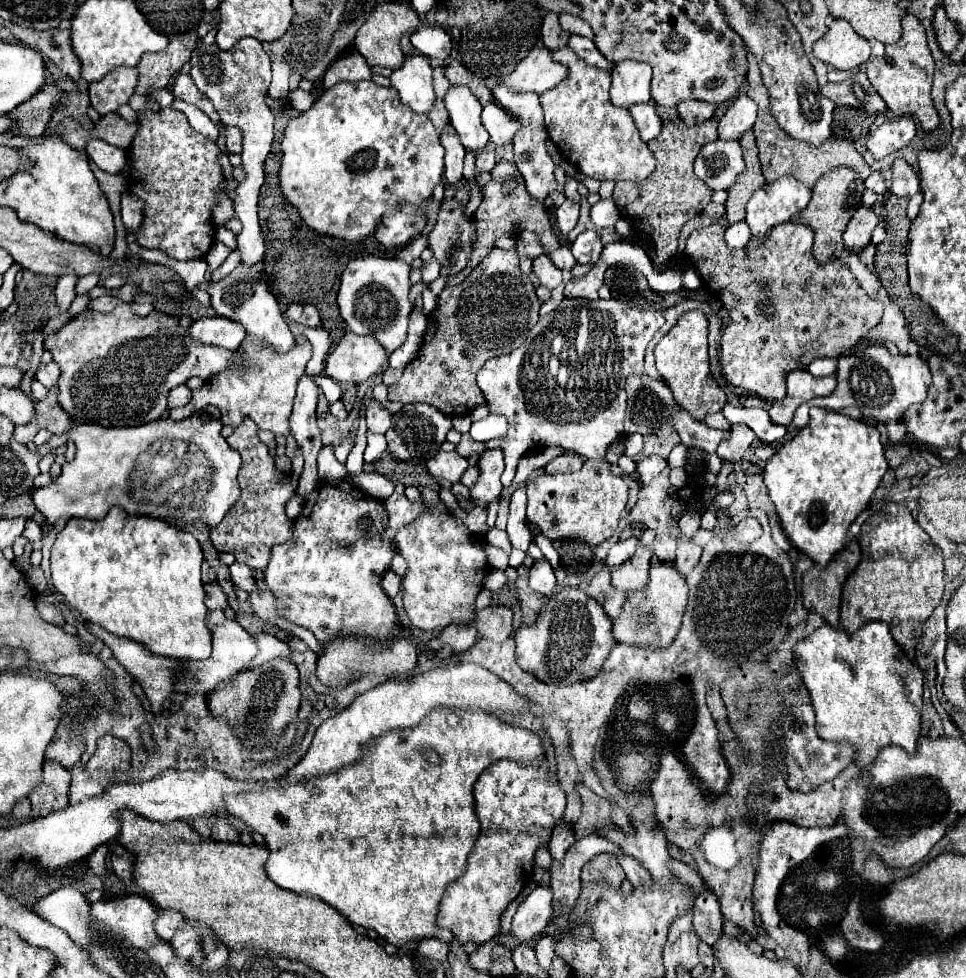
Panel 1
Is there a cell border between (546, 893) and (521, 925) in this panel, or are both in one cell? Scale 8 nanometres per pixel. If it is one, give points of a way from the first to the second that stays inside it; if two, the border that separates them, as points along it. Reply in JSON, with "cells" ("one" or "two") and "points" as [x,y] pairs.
{"cells":"one","points":[[529,920]]}

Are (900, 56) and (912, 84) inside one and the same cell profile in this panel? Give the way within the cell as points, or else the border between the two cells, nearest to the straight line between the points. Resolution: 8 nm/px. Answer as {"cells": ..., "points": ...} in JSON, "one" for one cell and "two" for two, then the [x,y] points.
{"cells":"one","points":[[910,72],[918,77]]}

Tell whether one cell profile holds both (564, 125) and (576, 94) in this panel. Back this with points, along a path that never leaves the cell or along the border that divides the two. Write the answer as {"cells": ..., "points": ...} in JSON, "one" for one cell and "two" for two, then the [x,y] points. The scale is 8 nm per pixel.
{"cells":"one","points":[[569,110]]}

